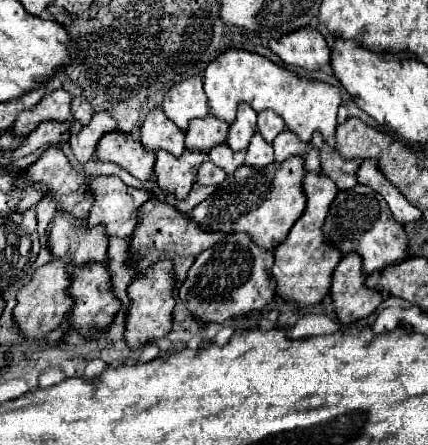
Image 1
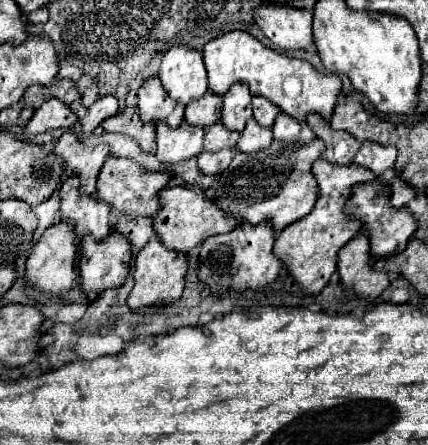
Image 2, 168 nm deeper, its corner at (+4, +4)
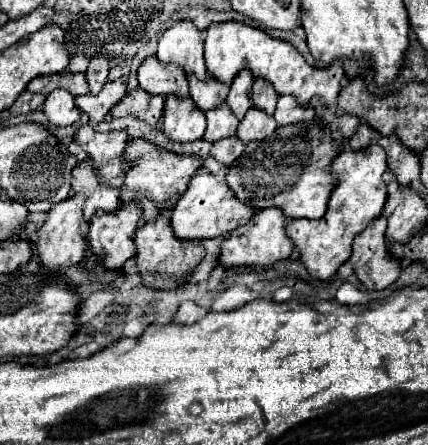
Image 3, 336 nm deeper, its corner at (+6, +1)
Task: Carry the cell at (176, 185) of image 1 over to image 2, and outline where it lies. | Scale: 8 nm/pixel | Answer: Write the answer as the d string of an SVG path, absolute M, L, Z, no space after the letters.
M165 121L157 123L157 157L165 163L179 163L197 157L203 149L203 127L183 121L179 127L169 127Z

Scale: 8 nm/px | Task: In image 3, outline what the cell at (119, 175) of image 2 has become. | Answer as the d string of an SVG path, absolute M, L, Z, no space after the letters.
M133 140L125 152L123 158L131 168L123 176L123 186L127 190L133 190L137 194L145 194L147 200L151 200L159 210L171 210L179 198L179 194L185 192L191 176L201 168L201 160L195 156L177 156L165 150L155 148L147 140Z

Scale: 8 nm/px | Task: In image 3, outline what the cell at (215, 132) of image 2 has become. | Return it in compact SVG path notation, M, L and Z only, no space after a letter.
M221 104L219 108L211 110L207 116L207 130L205 130L205 136L203 140L207 142L217 142L221 138L229 138L229 136L235 136L235 130L237 130L237 124L239 120L229 112L227 104Z

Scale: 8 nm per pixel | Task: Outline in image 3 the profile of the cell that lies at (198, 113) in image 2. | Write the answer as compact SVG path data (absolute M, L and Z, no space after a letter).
M189 76L189 94L201 112L209 112L225 102L225 96L229 94L229 86L213 78L201 82L195 76Z

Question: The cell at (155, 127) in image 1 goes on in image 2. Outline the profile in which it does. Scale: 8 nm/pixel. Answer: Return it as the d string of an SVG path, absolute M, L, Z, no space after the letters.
M157 75L143 81L137 97L137 109L143 121L167 121L171 127L177 127L183 121L185 105L179 101L171 101L167 91L163 91L161 79Z

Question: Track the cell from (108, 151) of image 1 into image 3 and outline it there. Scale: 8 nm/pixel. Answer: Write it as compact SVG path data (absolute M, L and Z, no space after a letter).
M141 88L129 92L109 114L111 118L125 118L125 116L137 116L139 120L147 122L151 128L159 124L161 112L163 112L165 98L161 96L149 96Z

